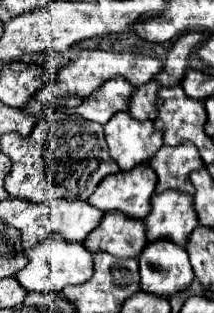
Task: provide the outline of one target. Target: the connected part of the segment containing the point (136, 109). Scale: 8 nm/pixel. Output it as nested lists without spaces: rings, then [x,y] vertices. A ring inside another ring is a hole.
[[[151,80],[149,84],[143,84],[135,90],[135,94],[131,96],[131,114],[133,118],[139,120],[155,120],[157,118],[157,108],[155,108],[155,98],[157,98],[157,90],[161,88],[159,80]]]

